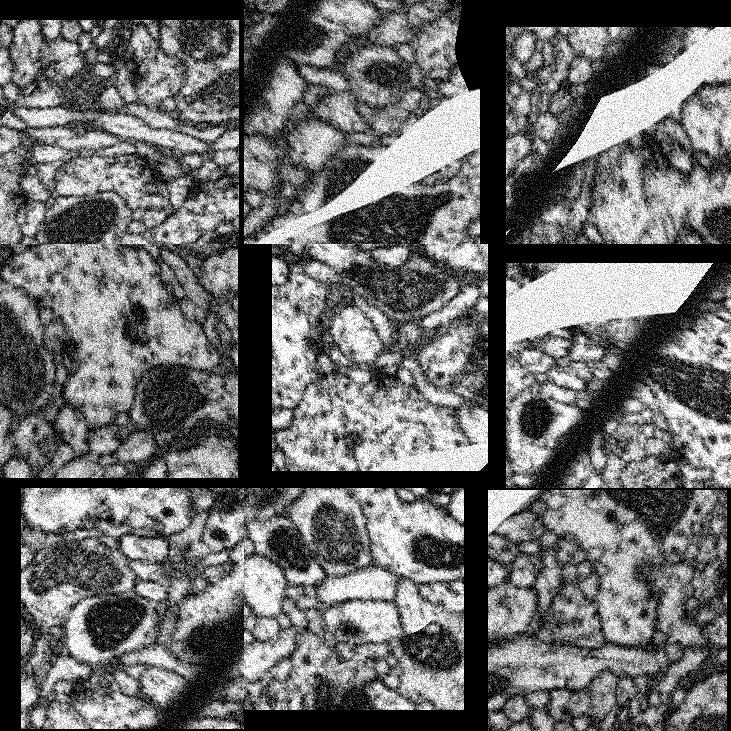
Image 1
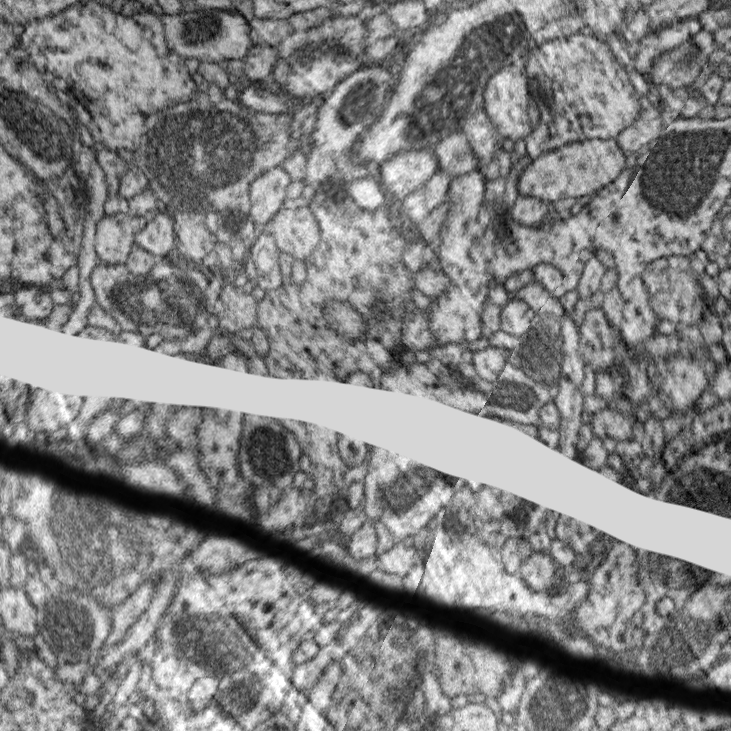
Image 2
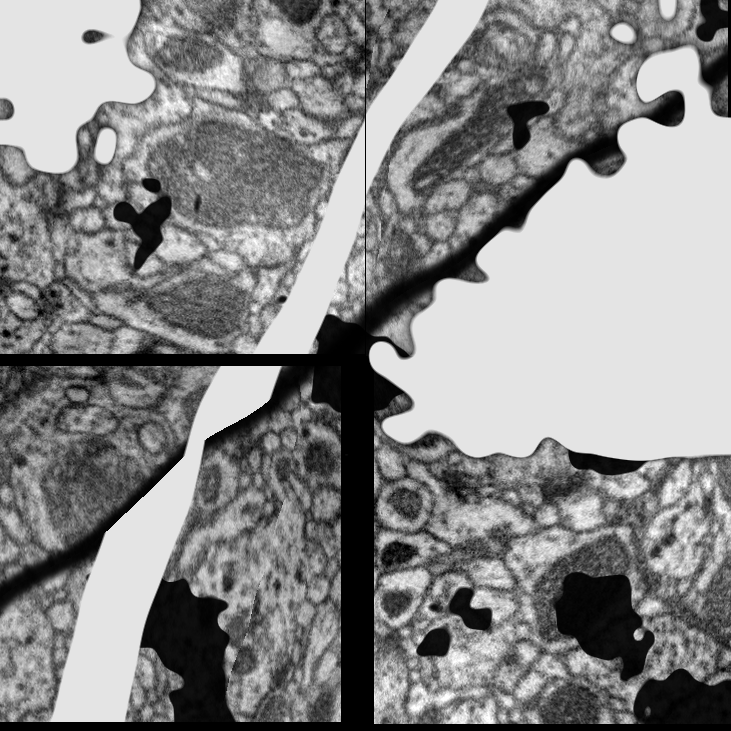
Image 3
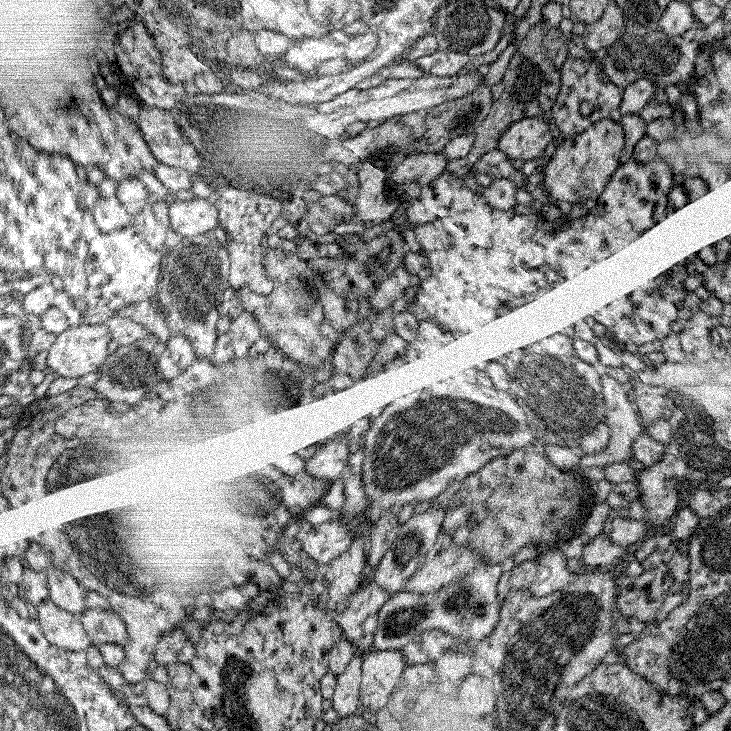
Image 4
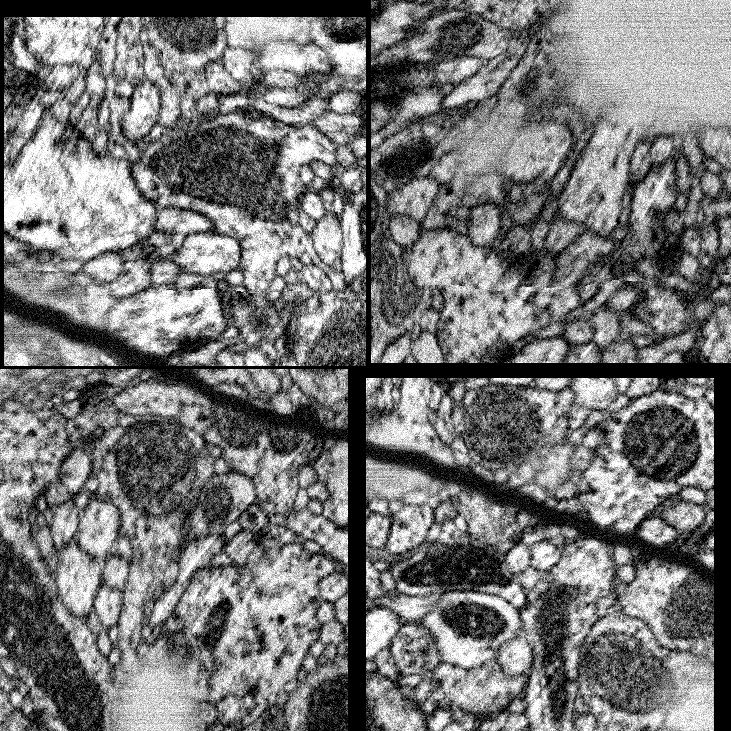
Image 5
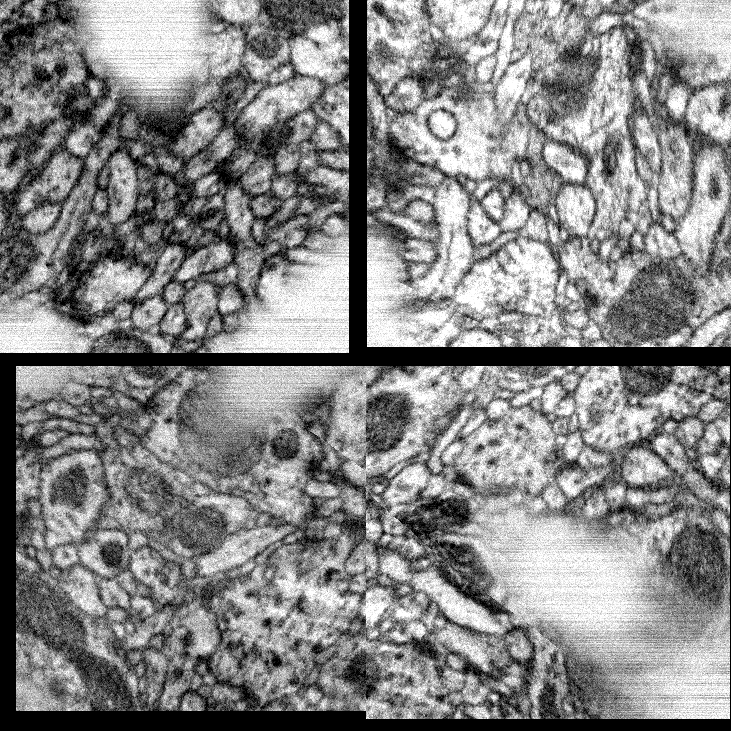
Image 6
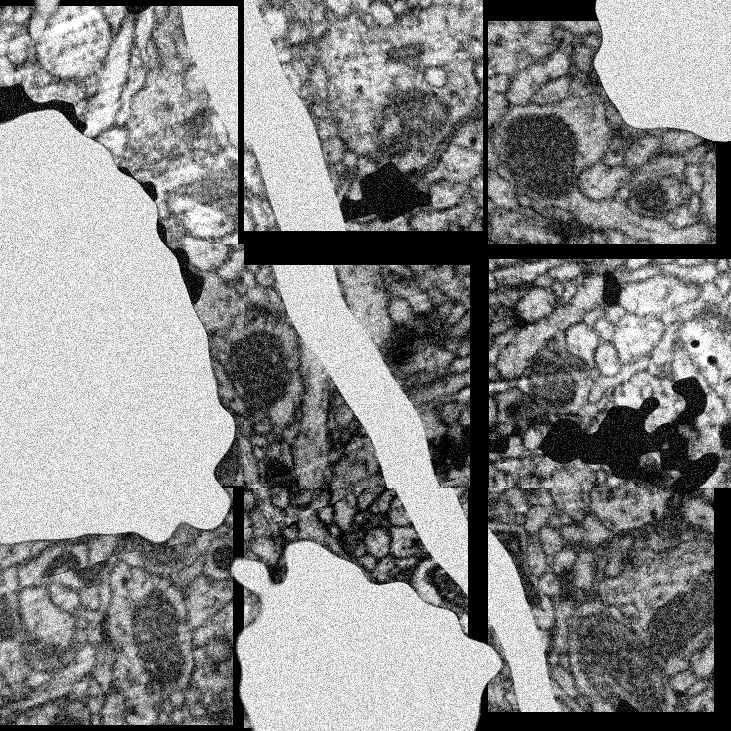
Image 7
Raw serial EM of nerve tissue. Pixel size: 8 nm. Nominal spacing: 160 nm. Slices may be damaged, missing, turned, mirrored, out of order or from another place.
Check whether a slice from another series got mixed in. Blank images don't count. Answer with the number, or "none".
none

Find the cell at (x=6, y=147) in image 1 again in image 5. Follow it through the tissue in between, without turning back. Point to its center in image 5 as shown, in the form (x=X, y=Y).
(x=515, y=657)

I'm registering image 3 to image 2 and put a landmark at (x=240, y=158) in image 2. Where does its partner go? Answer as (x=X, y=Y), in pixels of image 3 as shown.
(x=266, y=187)

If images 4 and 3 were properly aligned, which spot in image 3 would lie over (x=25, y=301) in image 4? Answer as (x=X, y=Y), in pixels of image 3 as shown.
(x=6, y=301)

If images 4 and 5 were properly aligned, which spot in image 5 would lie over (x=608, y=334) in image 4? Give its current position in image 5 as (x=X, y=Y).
(x=633, y=339)

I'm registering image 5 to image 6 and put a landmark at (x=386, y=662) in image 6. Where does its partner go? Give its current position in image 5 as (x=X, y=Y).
(x=377, y=712)

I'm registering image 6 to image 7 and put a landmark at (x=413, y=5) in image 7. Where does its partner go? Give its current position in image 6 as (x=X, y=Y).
(x=41, y=1)

